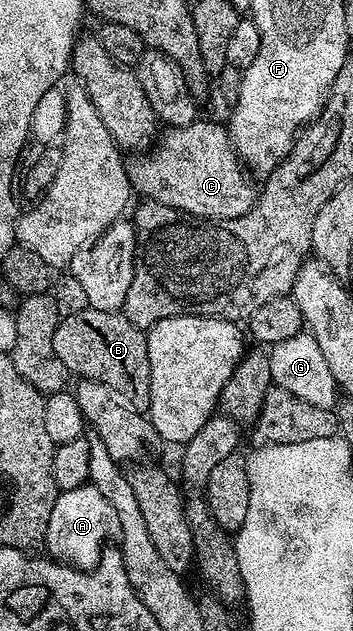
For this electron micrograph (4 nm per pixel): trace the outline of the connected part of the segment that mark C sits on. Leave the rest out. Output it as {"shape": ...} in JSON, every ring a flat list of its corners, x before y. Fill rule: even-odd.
{"shape":[[196,121,183,127,166,127,149,150,131,154,125,160,128,181,137,194,138,191,142,194,143,200,151,199,160,205,168,205,196,219,239,219,253,209,256,187,250,184,251,176,244,170,234,151,229,130,223,124,221,127,218,123,202,122]]}

